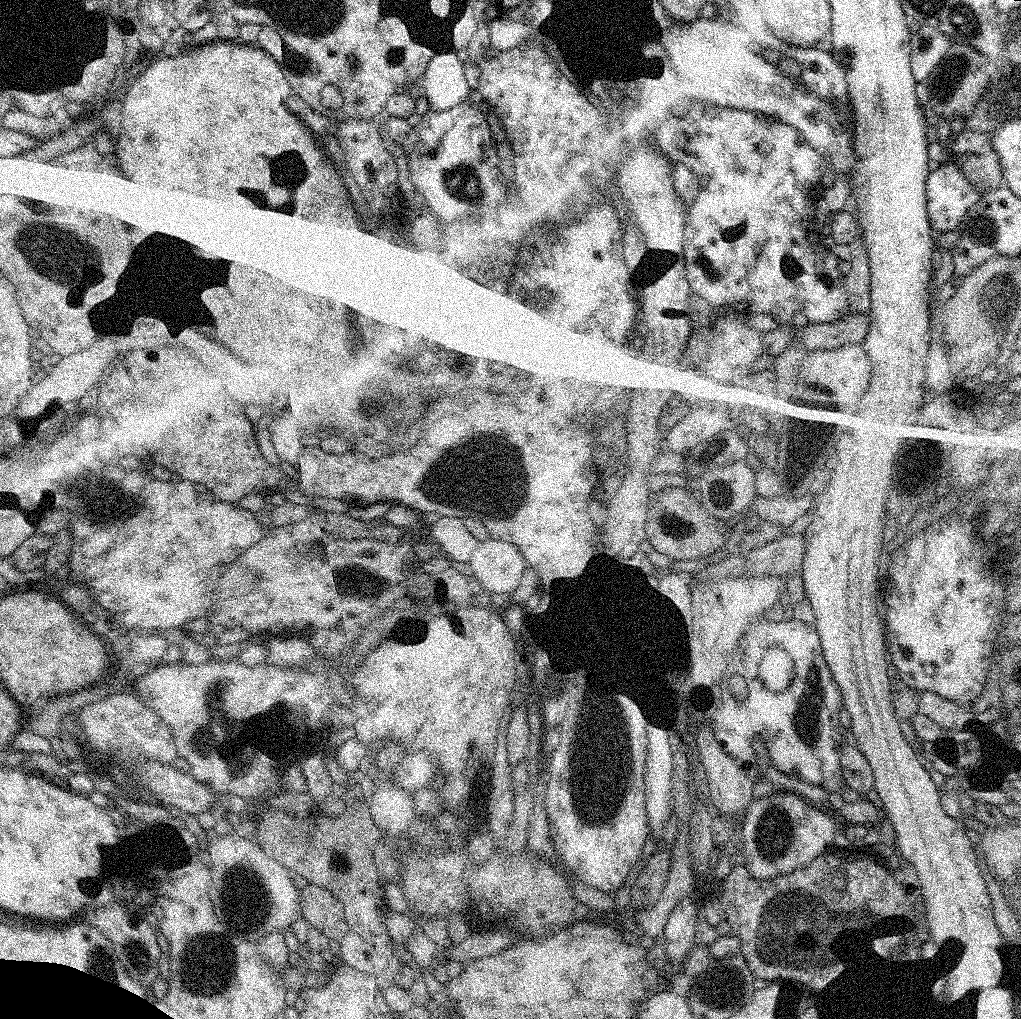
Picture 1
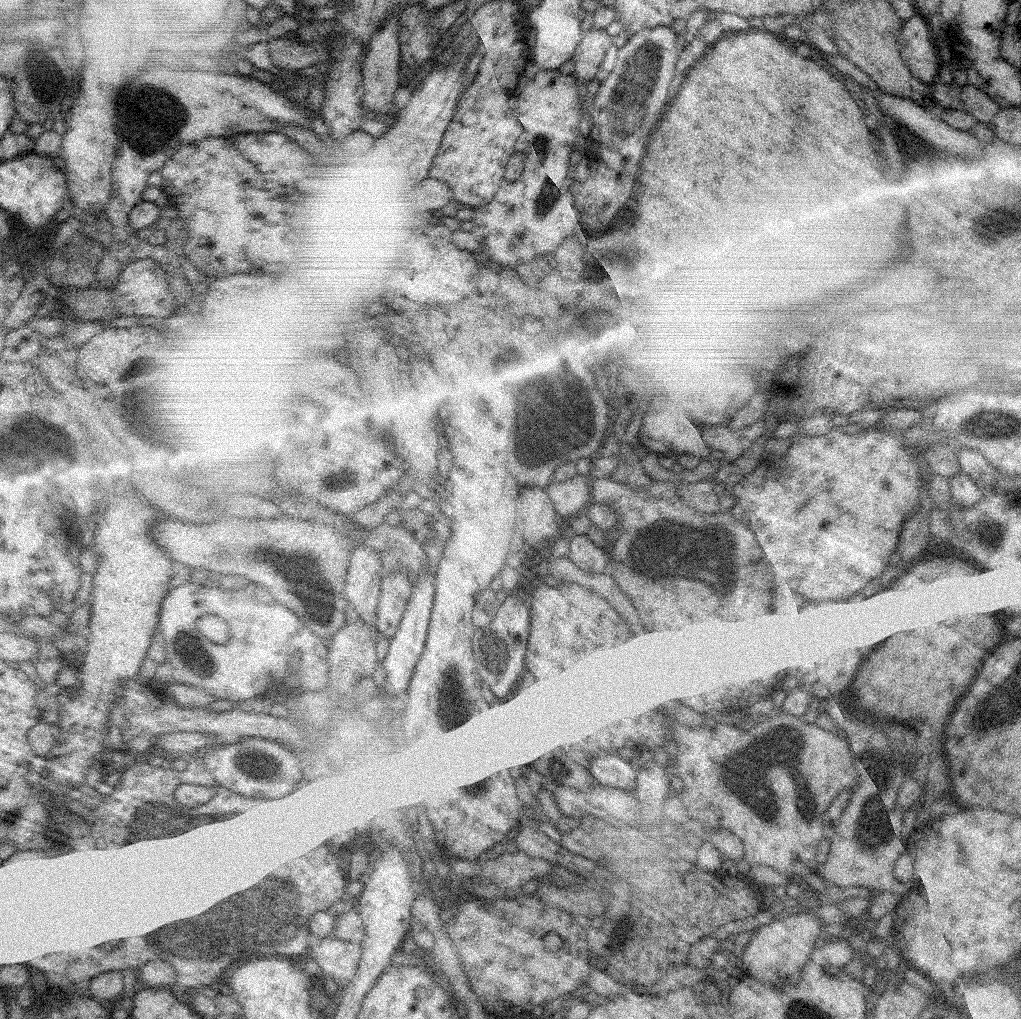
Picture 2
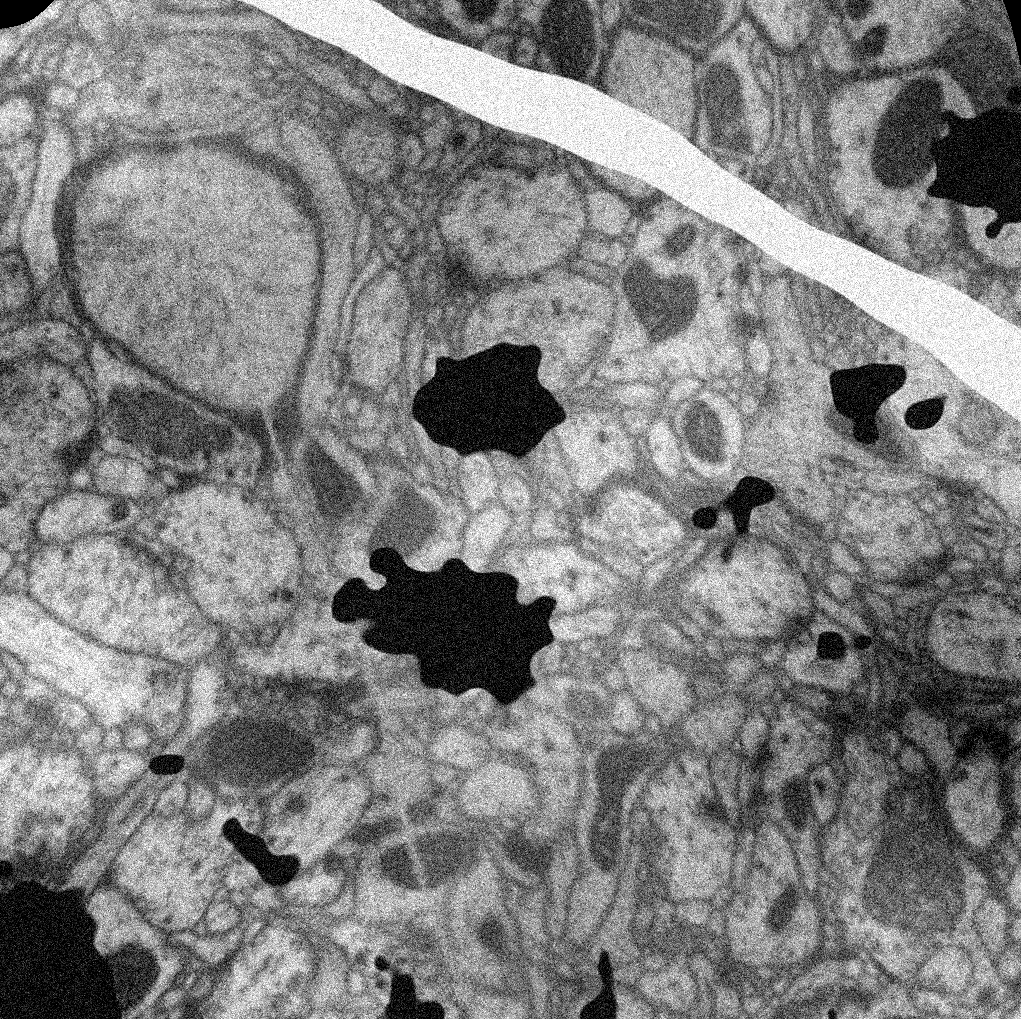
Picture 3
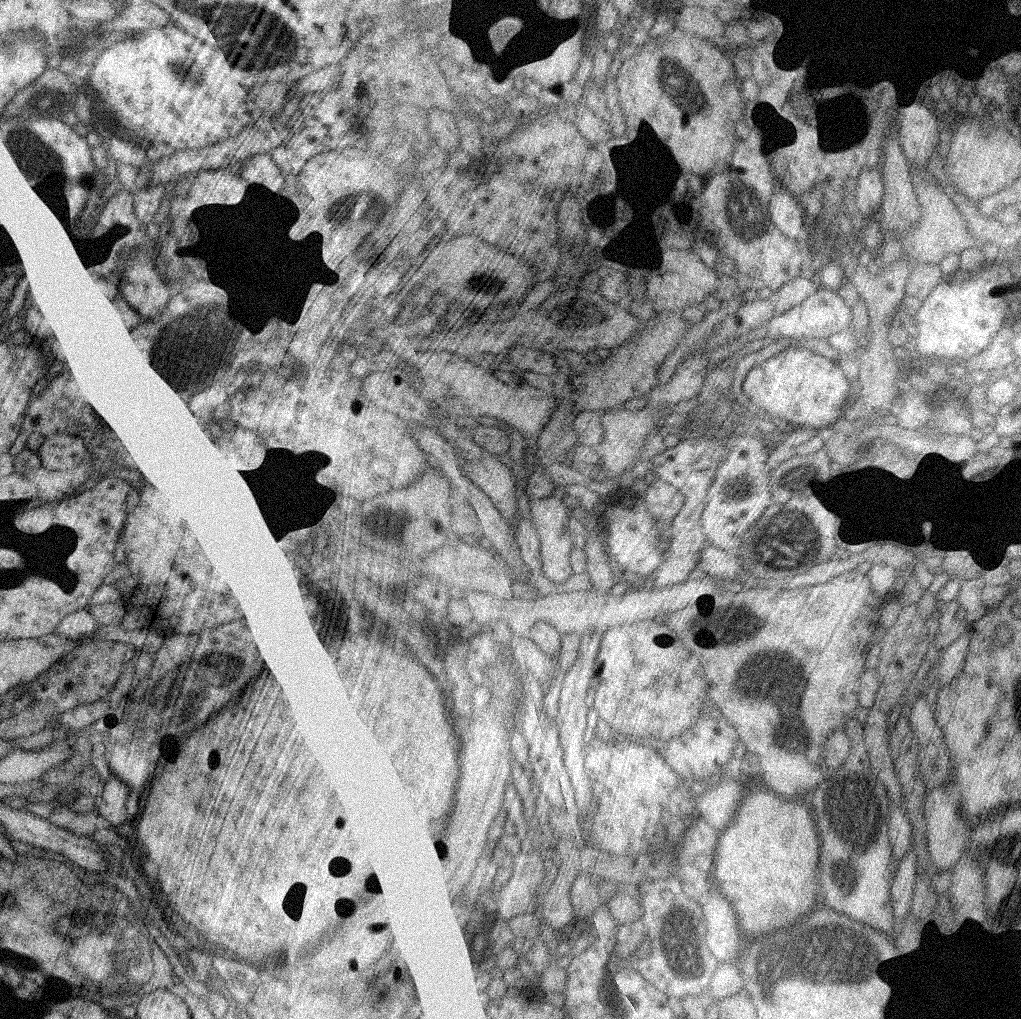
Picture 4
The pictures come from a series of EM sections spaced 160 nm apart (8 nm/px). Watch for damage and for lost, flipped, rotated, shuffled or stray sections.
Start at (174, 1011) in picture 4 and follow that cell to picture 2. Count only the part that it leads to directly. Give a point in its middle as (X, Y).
(917, 45)

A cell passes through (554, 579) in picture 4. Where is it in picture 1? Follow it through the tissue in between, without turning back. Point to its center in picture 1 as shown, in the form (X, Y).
(457, 544)

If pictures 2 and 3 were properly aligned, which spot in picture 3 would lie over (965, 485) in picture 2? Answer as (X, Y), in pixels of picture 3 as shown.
(531, 48)

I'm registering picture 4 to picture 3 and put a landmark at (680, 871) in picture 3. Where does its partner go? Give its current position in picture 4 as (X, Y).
(601, 160)

